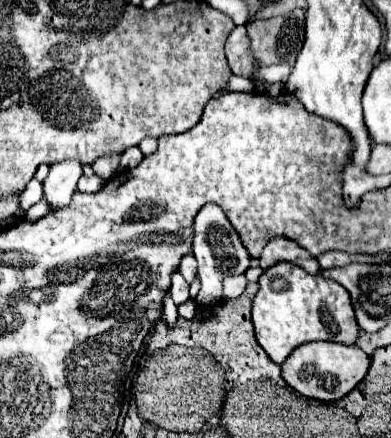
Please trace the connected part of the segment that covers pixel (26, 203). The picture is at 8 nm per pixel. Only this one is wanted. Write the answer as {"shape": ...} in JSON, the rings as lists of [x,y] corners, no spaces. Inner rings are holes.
{"shape":[[[32,178],[30,182],[28,182],[28,186],[26,186],[26,190],[22,192],[22,196],[20,196],[20,206],[24,208],[24,210],[28,210],[32,204],[36,204],[38,200],[42,198],[42,182],[38,182],[36,178]]]}

